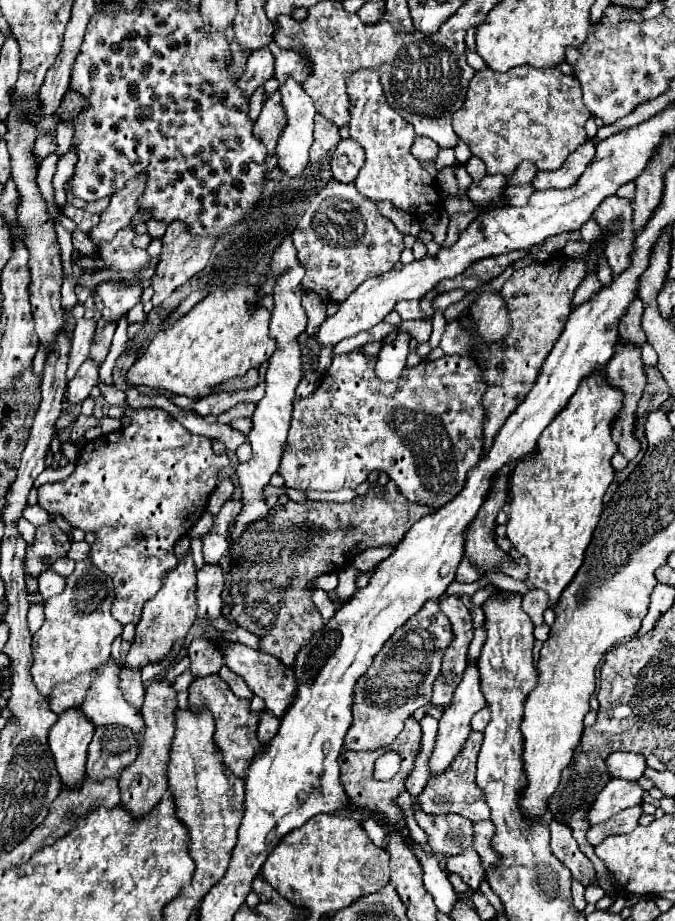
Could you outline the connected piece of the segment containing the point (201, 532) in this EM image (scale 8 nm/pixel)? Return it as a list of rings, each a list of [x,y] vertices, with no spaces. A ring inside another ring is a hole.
[[[203,512],[203,516],[195,522],[195,526],[189,530],[191,536],[205,536],[215,524],[215,516],[211,512]]]

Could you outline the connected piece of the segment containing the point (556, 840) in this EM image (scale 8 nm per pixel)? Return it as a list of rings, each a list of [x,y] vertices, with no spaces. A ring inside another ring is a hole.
[[[551,820],[549,830],[551,830],[551,852],[571,870],[575,878],[589,886],[589,882],[595,878],[595,868],[589,862],[589,858],[579,850],[573,838],[573,828],[559,820]]]

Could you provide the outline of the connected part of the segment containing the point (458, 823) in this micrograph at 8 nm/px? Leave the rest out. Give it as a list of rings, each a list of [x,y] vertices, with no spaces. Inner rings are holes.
[[[411,796],[411,810],[415,814],[417,824],[427,832],[429,844],[433,852],[443,852],[445,856],[461,854],[465,850],[473,850],[473,822],[459,814],[445,816],[427,816],[419,812],[419,804],[415,804],[415,796]]]

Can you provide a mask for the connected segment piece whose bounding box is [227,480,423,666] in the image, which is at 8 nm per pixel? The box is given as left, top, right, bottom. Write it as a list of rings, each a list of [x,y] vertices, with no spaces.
[[[393,480],[389,482],[389,490],[381,494],[367,492],[345,504],[321,500],[289,500],[287,504],[275,504],[269,514],[251,524],[243,536],[229,536],[227,552],[231,552],[231,598],[235,600],[235,604],[231,604],[231,620],[261,638],[261,652],[279,658],[285,666],[293,666],[299,648],[307,644],[319,628],[323,628],[323,618],[313,604],[313,590],[309,584],[321,574],[341,572],[359,552],[371,546],[397,546],[407,528],[411,528],[411,524],[419,518],[423,518],[423,506],[409,502]]]

